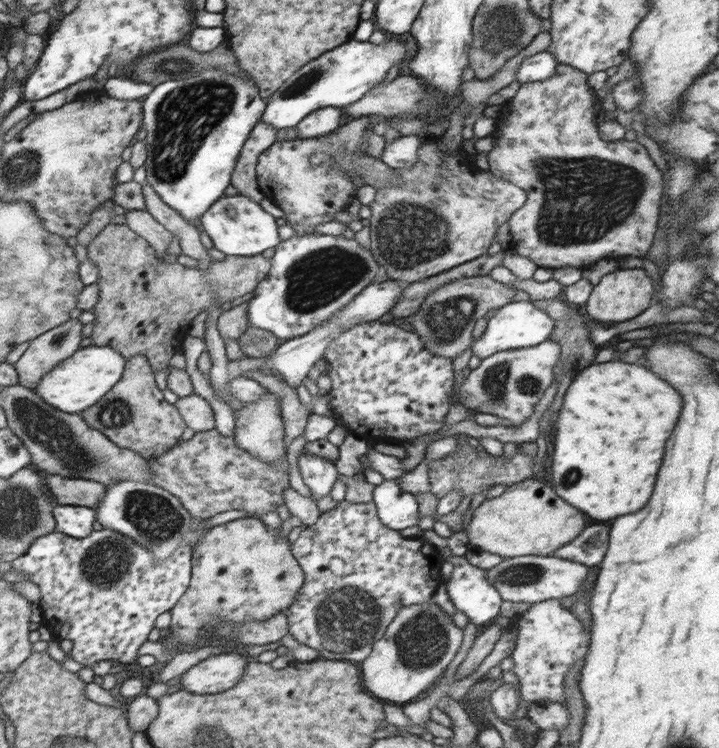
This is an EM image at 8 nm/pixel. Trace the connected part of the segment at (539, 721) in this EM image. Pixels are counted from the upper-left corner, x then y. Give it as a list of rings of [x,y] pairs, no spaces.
[[[535,700],[528,704],[526,715],[538,730],[556,729],[558,732],[567,725],[569,714],[563,704],[557,701]]]

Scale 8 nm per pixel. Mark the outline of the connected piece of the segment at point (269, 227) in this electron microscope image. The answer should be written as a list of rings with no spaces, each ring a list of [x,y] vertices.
[[[236,194],[217,200],[204,216],[200,224],[215,247],[228,256],[252,257],[279,244],[275,218],[261,208],[259,201],[247,195]]]

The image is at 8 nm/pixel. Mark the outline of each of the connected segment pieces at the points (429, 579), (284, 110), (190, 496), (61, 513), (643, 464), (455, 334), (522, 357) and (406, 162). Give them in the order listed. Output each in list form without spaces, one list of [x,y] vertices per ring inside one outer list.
[[[338,502],[323,512],[317,521],[302,528],[292,544],[292,553],[304,574],[304,584],[297,591],[293,603],[283,610],[288,617],[289,634],[301,645],[317,650],[318,658],[345,660],[350,663],[365,661],[372,652],[372,644],[386,633],[393,616],[405,606],[431,602],[439,574],[429,574],[439,553],[423,538],[403,538],[379,520],[376,504]]]
[[[349,40],[333,51],[318,56],[317,60],[311,60],[309,64],[293,72],[285,82],[281,83],[279,90],[273,92],[273,96],[268,99],[263,121],[279,131],[293,128],[313,110],[325,106],[343,109],[357,102],[361,95],[376,86],[377,82],[381,81],[381,76],[385,76],[385,72],[391,75],[393,65],[399,67],[401,62],[405,62],[407,60],[405,51],[399,42],[393,40],[388,40],[383,45]]]
[[[217,429],[196,433],[190,440],[182,441],[171,451],[148,463],[151,464],[151,474],[153,474],[151,483],[178,496],[194,520],[211,519],[215,514],[230,510],[244,511],[249,517],[261,518],[269,512],[276,512],[277,506],[283,506],[281,492],[285,488],[290,488],[286,454],[276,462],[261,463],[260,458],[254,458],[252,454],[241,449],[234,438],[221,434]]]
[[[58,504],[54,509],[54,516],[56,531],[69,536],[87,538],[95,530],[97,512],[94,508]]]
[[[603,362],[603,364],[593,364],[593,366],[587,366],[585,370],[581,370],[571,386],[567,388],[565,396],[563,396],[563,406],[559,410],[559,418],[555,422],[555,450],[551,450],[549,458],[548,470],[551,473],[550,482],[553,483],[553,488],[556,489],[557,496],[565,500],[565,503],[573,504],[577,510],[589,514],[591,518],[603,522],[603,520],[615,521],[615,516],[621,516],[621,514],[627,514],[627,512],[635,512],[639,510],[651,496],[653,492],[653,478],[657,474],[657,468],[661,464],[661,458],[663,458],[663,446],[665,446],[665,440],[669,438],[675,422],[677,422],[677,416],[681,412],[681,406],[683,406],[683,400],[681,396],[677,394],[675,388],[671,388],[665,380],[657,378],[653,372],[641,368],[641,366],[635,366],[635,364],[625,364],[625,362]]]
[[[488,275],[457,279],[429,291],[429,295],[425,295],[425,299],[421,301],[421,307],[409,316],[409,324],[424,341],[429,352],[451,360],[459,356],[465,348],[469,348],[469,344],[474,341],[471,330],[475,321],[488,310],[498,309],[511,302],[515,291],[515,288],[495,282]]]
[[[545,339],[543,343],[532,347],[495,352],[495,354],[487,356],[487,358],[480,359],[479,364],[463,378],[459,388],[452,391],[453,403],[458,400],[467,411],[476,409],[477,412],[507,419],[507,421],[511,422],[511,425],[507,426],[519,426],[533,413],[533,407],[552,383],[553,365],[557,362],[559,353],[560,345],[552,340]]]
[[[416,135],[400,136],[384,144],[379,159],[390,169],[409,170],[417,162],[417,148],[419,148],[419,138]]]

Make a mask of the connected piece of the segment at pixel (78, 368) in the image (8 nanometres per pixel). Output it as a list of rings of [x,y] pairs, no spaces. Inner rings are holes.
[[[90,344],[45,374],[35,392],[49,406],[62,412],[68,414],[83,412],[87,408],[95,407],[93,406],[95,402],[99,402],[116,387],[124,376],[126,361],[126,358],[115,348]]]

